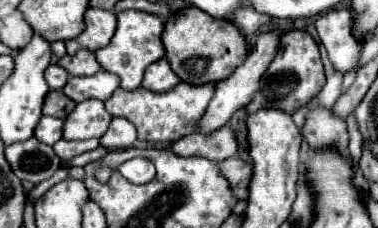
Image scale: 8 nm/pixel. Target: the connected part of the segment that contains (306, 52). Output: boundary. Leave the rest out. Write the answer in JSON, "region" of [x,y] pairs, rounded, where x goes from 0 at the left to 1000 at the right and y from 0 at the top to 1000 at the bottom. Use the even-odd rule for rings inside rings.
{"region":[[[762,136],[741,162],[741,197],[725,268],[709,285],[704,320],[688,346],[688,399],[672,417],[667,452],[651,461],[656,496],[677,496],[683,478],[741,478],[772,504],[783,478],[815,461],[857,382],[857,294],[847,268],[847,224],[836,180],[810,136]]]}

